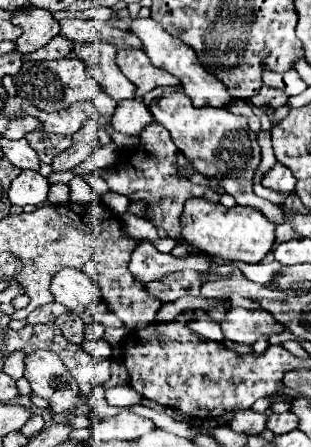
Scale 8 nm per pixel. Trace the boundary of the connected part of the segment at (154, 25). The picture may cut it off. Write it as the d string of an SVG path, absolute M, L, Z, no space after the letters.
M147 17L147 19L135 19L133 25L131 25L131 33L135 33L135 35L139 37L139 41L141 41L141 45L143 45L143 51L147 53L149 61L151 61L155 67L165 69L167 73L175 75L175 77L181 81L185 95L191 97L191 101L193 101L195 107L203 107L203 105L225 107L225 105L231 101L231 97L229 97L225 85L203 69L203 65L197 61L195 51L193 51L189 45L185 45L183 41L171 37L157 21L153 21L151 17Z

